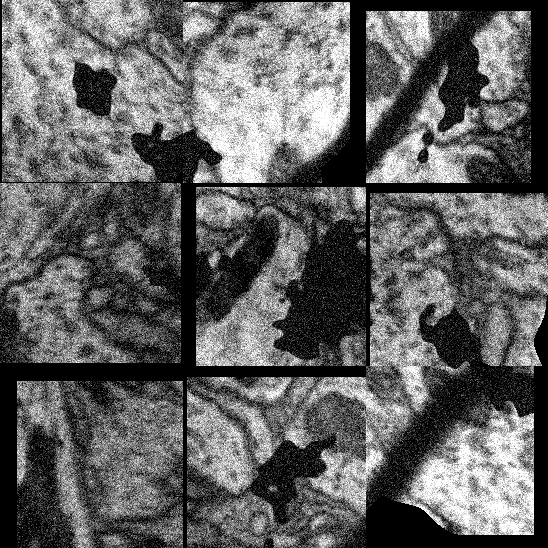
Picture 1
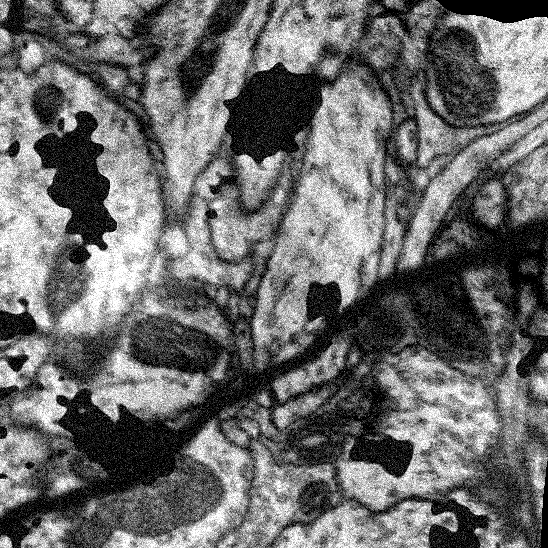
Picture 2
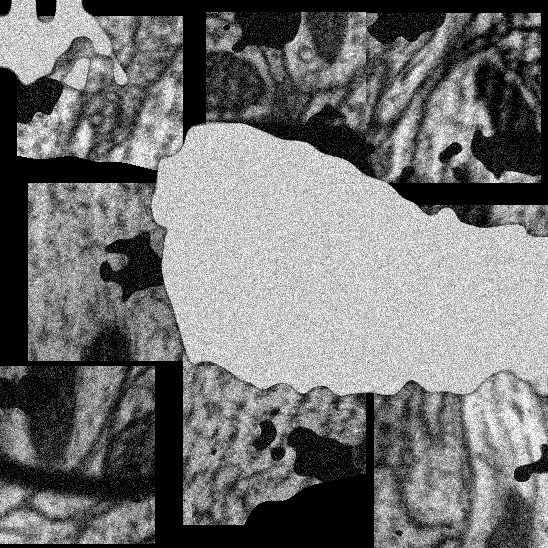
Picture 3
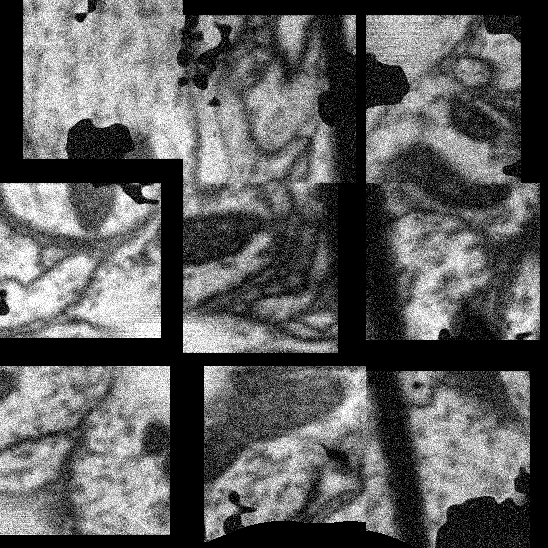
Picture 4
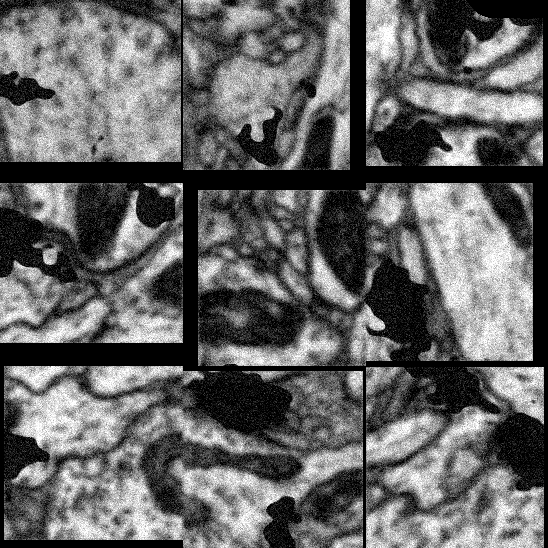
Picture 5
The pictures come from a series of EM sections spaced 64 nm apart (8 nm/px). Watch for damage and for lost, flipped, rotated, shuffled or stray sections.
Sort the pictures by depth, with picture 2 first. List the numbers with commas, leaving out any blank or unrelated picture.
2, 4, 3, 1, 5

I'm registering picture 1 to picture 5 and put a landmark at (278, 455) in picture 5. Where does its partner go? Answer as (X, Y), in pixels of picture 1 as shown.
(444, 371)

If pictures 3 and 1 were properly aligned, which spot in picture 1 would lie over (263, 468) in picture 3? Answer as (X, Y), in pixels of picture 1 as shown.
(62, 161)

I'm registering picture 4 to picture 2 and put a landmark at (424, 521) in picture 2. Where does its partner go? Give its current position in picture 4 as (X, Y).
(418, 426)

